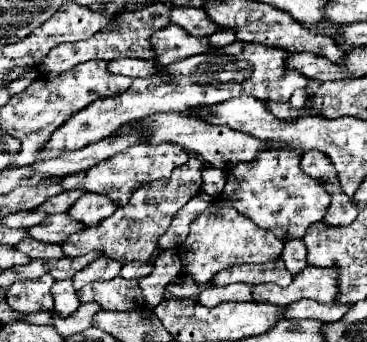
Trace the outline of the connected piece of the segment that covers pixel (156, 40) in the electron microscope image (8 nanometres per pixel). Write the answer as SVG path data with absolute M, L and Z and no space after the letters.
M169 24L167 28L155 32L151 38L151 46L155 50L155 60L159 64L171 64L175 60L207 52L211 48L207 36L203 38L187 36L187 32L183 32L183 28L175 24Z

